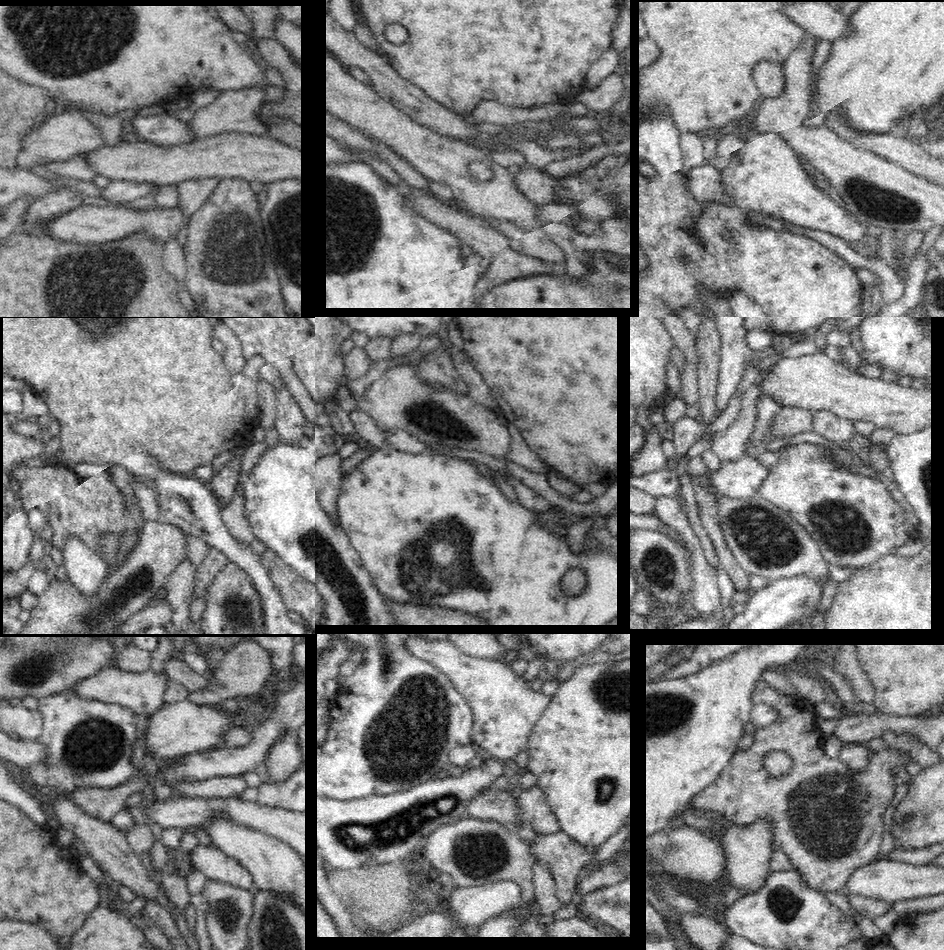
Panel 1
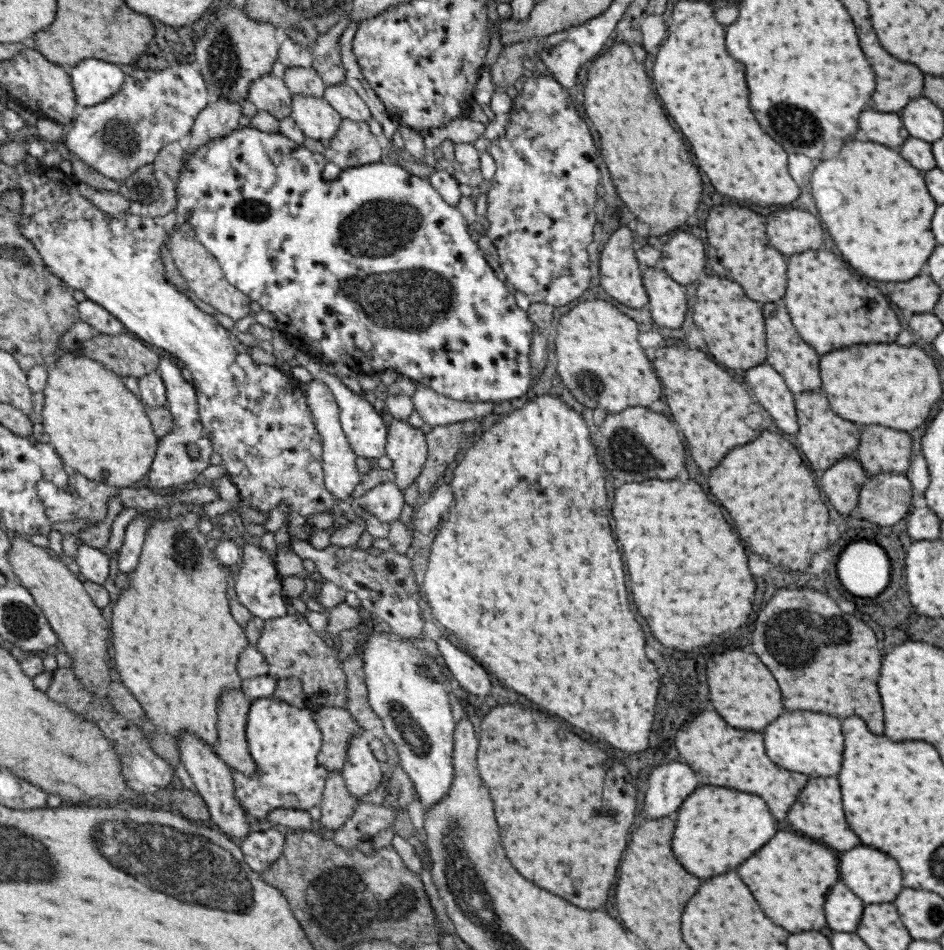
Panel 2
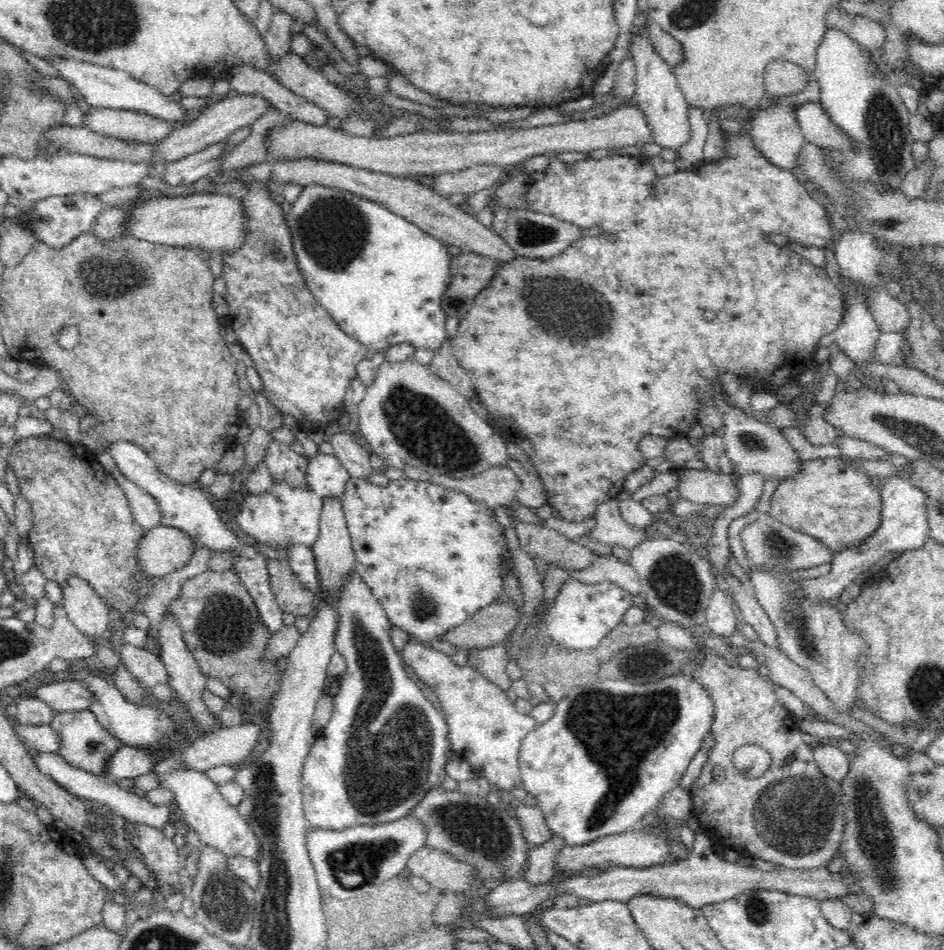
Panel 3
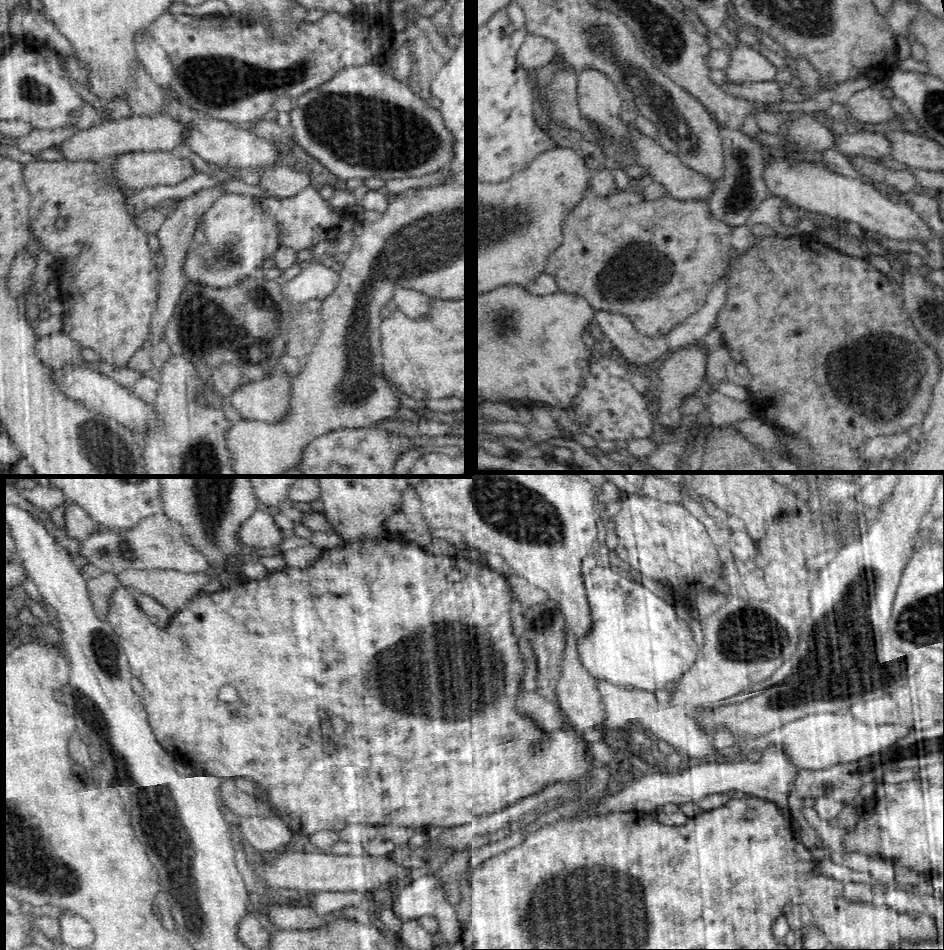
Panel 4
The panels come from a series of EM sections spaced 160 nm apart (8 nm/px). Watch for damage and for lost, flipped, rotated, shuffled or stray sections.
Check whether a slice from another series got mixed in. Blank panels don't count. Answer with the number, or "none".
2

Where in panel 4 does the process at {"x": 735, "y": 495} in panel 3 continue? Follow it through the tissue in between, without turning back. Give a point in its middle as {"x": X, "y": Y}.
{"x": 260, "y": 531}

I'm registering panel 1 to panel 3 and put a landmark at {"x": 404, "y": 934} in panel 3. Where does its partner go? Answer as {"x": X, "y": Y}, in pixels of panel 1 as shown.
{"x": 419, "y": 914}

